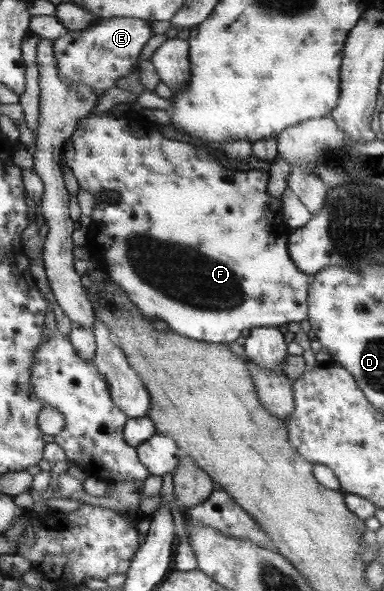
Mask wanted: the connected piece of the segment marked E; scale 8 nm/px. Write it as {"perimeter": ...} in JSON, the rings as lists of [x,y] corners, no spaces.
{"perimeter":[[[101,18],[85,30],[70,30],[54,40],[55,56],[58,57],[58,69],[66,84],[89,84],[103,96],[107,90],[115,87],[115,80],[129,76],[136,70],[141,53],[151,38],[151,21],[136,18]]]}

